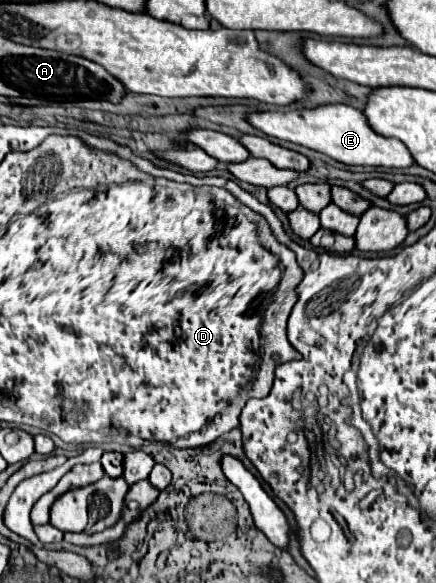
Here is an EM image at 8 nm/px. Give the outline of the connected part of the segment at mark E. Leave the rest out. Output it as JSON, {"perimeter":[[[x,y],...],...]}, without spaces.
{"perimeter":[[[333,104],[329,108],[319,106],[313,110],[291,110],[291,112],[253,112],[249,122],[269,136],[301,144],[317,150],[347,166],[385,166],[385,168],[409,168],[415,164],[411,152],[397,138],[385,138],[377,134],[365,120],[365,114],[345,104]]]}

